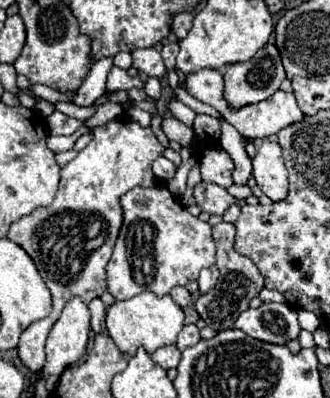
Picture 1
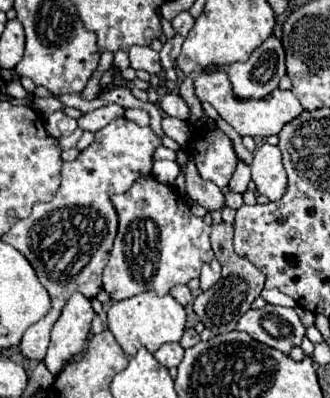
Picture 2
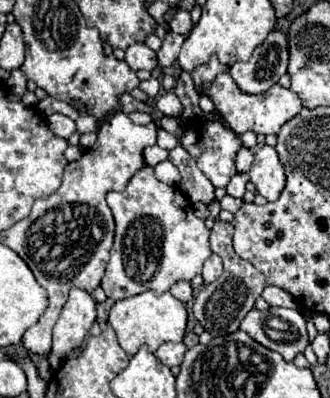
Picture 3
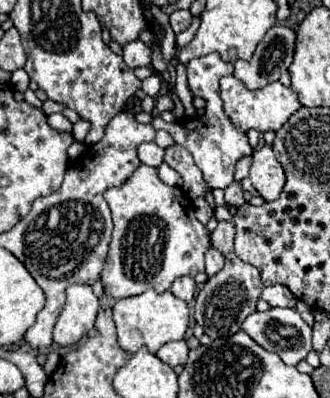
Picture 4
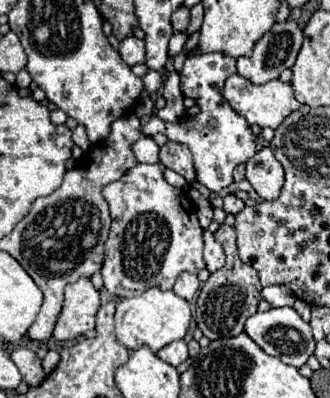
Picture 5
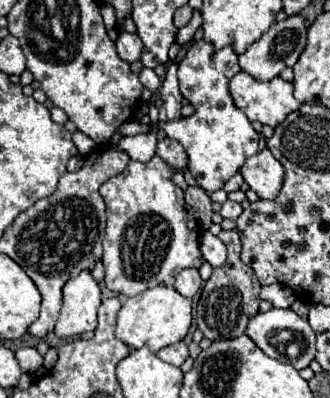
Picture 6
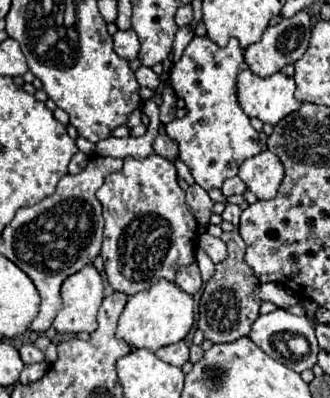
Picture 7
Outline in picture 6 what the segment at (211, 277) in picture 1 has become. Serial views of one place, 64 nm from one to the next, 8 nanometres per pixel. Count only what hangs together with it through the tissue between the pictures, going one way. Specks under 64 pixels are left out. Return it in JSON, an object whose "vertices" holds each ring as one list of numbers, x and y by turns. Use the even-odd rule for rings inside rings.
{"vertices":[[208,230,202,232,200,246,202,246,204,260,206,260,212,268,218,268,218,266,222,266,222,264,226,262,226,248,224,248,224,242,218,240,214,234,210,234]]}

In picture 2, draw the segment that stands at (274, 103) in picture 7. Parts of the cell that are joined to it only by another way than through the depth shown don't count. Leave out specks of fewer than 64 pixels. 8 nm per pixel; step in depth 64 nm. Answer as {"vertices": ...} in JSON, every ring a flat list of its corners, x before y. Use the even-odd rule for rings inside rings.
{"vertices":[[224,70,216,72,202,72,194,78,194,90,200,102,212,104,218,114,240,134,240,136,252,136,252,138,268,138,272,134,278,134,288,122,298,118,302,114,302,106,298,98,290,90,274,90,262,100,236,100,232,96,232,86,228,84,228,76]]}

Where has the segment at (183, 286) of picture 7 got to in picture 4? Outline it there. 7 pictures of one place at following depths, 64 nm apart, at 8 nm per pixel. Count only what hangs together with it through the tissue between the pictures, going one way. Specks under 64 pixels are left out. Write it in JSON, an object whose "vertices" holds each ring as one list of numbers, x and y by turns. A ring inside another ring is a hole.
{"vertices":[[190,276,178,278,178,280,172,284,172,288,170,288,170,292,172,292,174,296,182,298,184,302,192,302,194,290,196,290,196,282,194,282,194,278,190,278]]}

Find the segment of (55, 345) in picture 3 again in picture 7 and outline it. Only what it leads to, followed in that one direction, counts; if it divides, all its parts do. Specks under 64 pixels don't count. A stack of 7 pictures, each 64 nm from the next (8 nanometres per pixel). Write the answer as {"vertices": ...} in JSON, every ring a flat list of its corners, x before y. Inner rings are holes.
{"vertices":[[92,264,80,272,68,276,62,284,64,308,54,320,54,328,60,334,78,334,96,330,96,312,104,298,102,276]]}

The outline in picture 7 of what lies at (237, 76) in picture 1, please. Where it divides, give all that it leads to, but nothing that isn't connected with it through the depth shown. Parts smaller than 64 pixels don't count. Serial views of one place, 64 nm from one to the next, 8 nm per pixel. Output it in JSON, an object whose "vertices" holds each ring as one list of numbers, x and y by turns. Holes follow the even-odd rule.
{"vertices":[[298,12,292,18,282,18,282,22,278,22,276,26,268,26,266,28,266,32,264,32,260,42,256,42,256,44,252,44,252,46,248,46,244,50,244,62,248,64,248,68,256,76,260,76,260,78,272,76,272,74,280,72,286,64,298,62,298,58,308,48,310,32,312,32,312,26,310,26,310,16,306,12]]}

